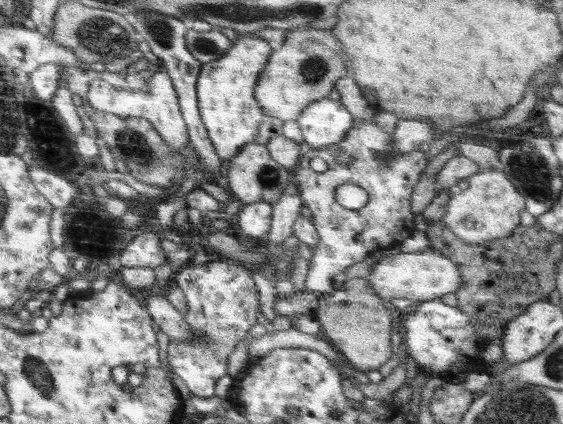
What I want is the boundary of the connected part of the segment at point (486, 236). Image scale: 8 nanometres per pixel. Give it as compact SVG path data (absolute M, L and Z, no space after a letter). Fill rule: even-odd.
M500 168L480 170L467 179L468 188L454 191L448 201L446 214L441 220L457 237L470 244L482 244L508 236L520 225L520 211L525 209L522 193L514 188Z

